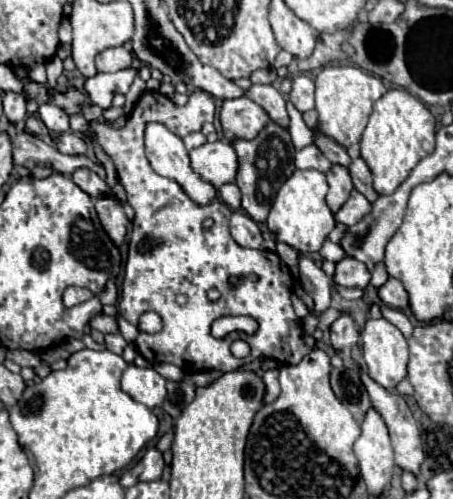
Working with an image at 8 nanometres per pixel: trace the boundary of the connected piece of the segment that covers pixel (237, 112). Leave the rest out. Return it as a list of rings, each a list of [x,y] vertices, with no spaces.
[[[247,96],[225,100],[221,108],[221,124],[227,140],[255,138],[269,120],[269,114]]]

